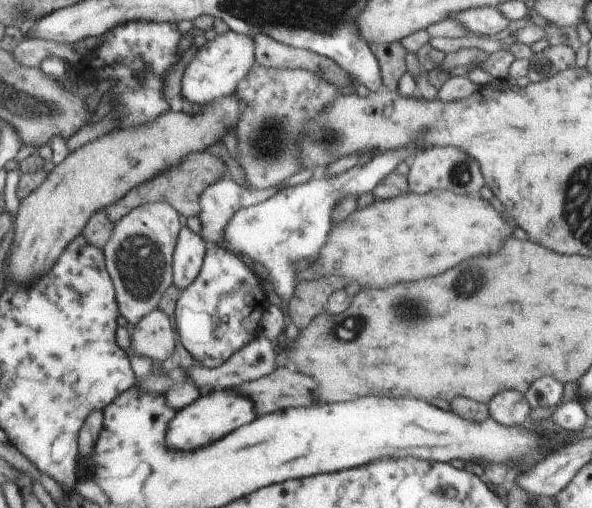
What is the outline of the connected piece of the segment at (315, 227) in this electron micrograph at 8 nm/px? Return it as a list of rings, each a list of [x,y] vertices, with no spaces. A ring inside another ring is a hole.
[[[414,140],[409,142],[409,146],[403,144],[399,148],[393,148],[394,151],[378,152],[369,160],[363,160],[337,176],[316,174],[302,184],[279,189],[277,194],[267,200],[237,210],[227,222],[227,228],[223,230],[225,234],[219,247],[233,252],[239,258],[245,256],[251,262],[259,262],[265,268],[273,292],[279,296],[281,305],[287,306],[297,286],[297,262],[313,258],[324,248],[331,230],[331,212],[335,204],[347,196],[359,198],[361,194],[372,192],[377,187],[377,182],[385,179],[385,174],[393,173],[399,162],[408,162],[421,148]]]

